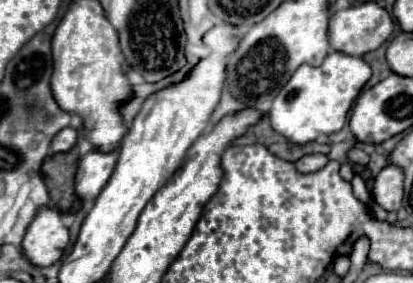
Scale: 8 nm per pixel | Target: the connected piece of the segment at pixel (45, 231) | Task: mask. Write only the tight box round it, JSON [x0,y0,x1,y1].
[22,209,70,267]

